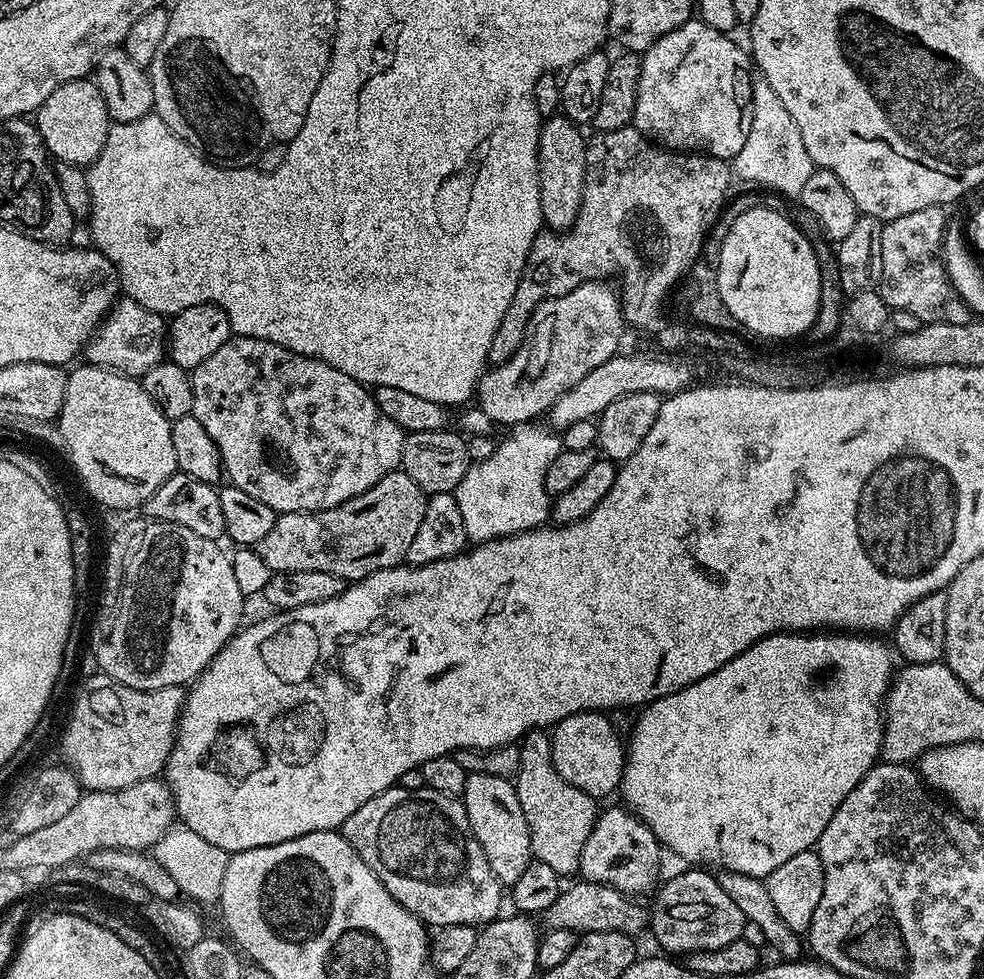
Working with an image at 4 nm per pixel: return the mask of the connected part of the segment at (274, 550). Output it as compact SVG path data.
M402 470L386 474L370 490L321 512L281 512L270 534L255 550L273 572L326 570L346 582L355 582L378 570L401 567L407 561L410 542L422 526L428 496Z

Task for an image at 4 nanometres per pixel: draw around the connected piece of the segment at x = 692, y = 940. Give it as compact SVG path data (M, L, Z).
M708 870L688 871L692 872L680 872L669 880L667 877L655 893L656 905L650 908L650 933L665 948L661 949L668 954L709 952L741 939L745 923L742 910L722 890L715 875Z

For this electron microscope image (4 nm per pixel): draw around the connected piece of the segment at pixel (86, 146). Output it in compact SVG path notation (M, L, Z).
M85 78L58 86L54 90L54 94L50 94L50 98L46 98L46 102L42 102L42 106L36 109L34 123L37 130L40 131L40 136L44 139L44 146L48 149L49 157L55 158L62 164L87 166L100 157L102 150L106 146L110 117L106 110L106 102L102 98L95 79Z

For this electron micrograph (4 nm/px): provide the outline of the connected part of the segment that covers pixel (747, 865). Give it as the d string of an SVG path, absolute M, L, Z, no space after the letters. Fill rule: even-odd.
M820 630L815 634L775 632L757 640L745 652L726 662L726 666L714 670L714 674L706 674L706 678L674 694L652 701L641 711L644 713L637 718L632 737L626 740L624 773L618 789L619 795L624 795L623 803L660 839L667 851L669 848L674 855L689 860L692 866L711 866L716 870L767 878L782 866L782 862L794 858L794 854L815 849L822 830L826 830L830 818L834 818L834 810L842 806L842 798L846 798L846 794L850 794L850 790L854 790L854 786L858 786L858 782L862 782L864 775L881 759L883 707L888 689L892 687L894 652L880 640L883 639L872 634L849 634L839 630Z

